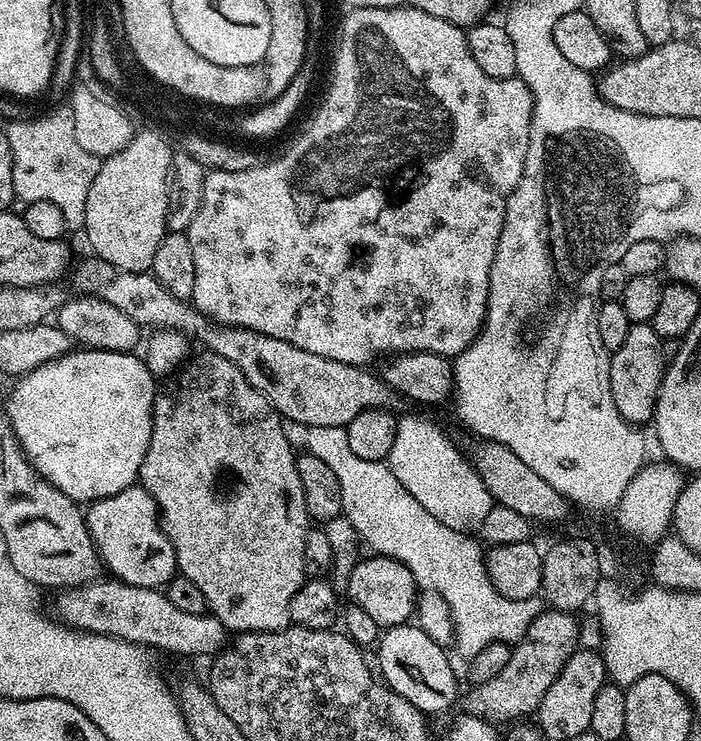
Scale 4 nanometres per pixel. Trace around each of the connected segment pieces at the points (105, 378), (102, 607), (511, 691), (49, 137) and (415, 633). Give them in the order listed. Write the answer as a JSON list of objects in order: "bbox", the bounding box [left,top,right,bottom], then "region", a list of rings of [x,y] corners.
[{"bbox":[6,350,158,502],"region":[[[73,350],[54,362],[38,366],[15,381],[6,415],[28,460],[62,494],[77,502],[101,500],[137,483],[142,458],[150,446],[152,407],[158,387],[145,361],[132,352]]]},{"bbox":[55,578,230,658],"region":[[[101,578],[77,588],[57,591],[55,619],[75,628],[78,632],[93,632],[113,636],[149,650],[161,648],[164,652],[177,652],[180,656],[206,656],[212,658],[223,652],[230,633],[218,618],[208,612],[189,614],[177,610],[174,602],[158,588],[143,588],[123,584],[115,578]]]},{"bbox":[463,607,580,722],"region":[[[554,607],[541,610],[538,618],[534,618],[534,622],[530,622],[526,634],[522,634],[522,638],[512,644],[510,662],[506,662],[506,666],[502,666],[501,672],[494,678],[490,678],[490,682],[482,682],[481,684],[469,687],[470,690],[465,696],[463,693],[463,711],[489,722],[497,722],[496,720],[518,722],[523,718],[531,717],[535,713],[536,707],[542,702],[542,697],[546,694],[546,690],[550,690],[550,685],[560,673],[562,666],[578,651],[579,642],[580,620],[573,613],[559,612]]]},{"bbox":[7,106,98,229],"region":[[[63,106],[57,112],[48,112],[37,120],[17,118],[7,125],[8,141],[12,151],[12,177],[16,200],[30,202],[54,202],[62,210],[69,229],[83,229],[86,218],[86,194],[94,182],[98,160],[82,147],[74,136],[72,110]]]},{"bbox":[378,623,457,714],"region":[[[415,623],[399,624],[396,628],[387,629],[378,641],[379,648],[378,672],[383,683],[402,694],[402,698],[406,698],[406,702],[410,702],[418,711],[425,714],[444,712],[455,700],[457,703],[456,672],[448,661],[448,652]]]}]

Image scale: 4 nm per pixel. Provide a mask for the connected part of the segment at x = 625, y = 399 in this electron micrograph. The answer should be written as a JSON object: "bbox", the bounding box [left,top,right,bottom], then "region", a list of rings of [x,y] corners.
{"bbox":[610,323,665,426],"region":[[[651,323],[633,324],[622,346],[610,356],[610,390],[614,394],[614,406],[618,406],[618,414],[622,414],[626,423],[644,426],[651,421],[665,367],[660,335]]]}

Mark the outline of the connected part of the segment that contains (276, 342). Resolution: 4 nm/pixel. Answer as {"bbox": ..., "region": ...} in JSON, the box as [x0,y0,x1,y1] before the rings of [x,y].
{"bbox":[71,254,398,428],"region":[[[95,254],[89,257],[89,260],[77,259],[71,265],[71,291],[75,295],[102,298],[102,302],[118,306],[122,314],[134,318],[134,322],[145,329],[172,329],[183,332],[193,341],[201,340],[207,351],[230,358],[230,362],[246,374],[246,382],[253,384],[285,421],[293,420],[306,426],[347,428],[354,418],[358,418],[358,414],[362,414],[362,410],[395,409],[398,394],[367,367],[334,362],[334,358],[322,358],[318,354],[310,354],[310,350],[298,350],[298,346],[290,346],[290,342],[282,342],[282,338],[270,338],[254,330],[218,324],[189,301],[174,298],[174,294],[170,294],[170,290],[162,287],[148,272],[120,272]]]}

